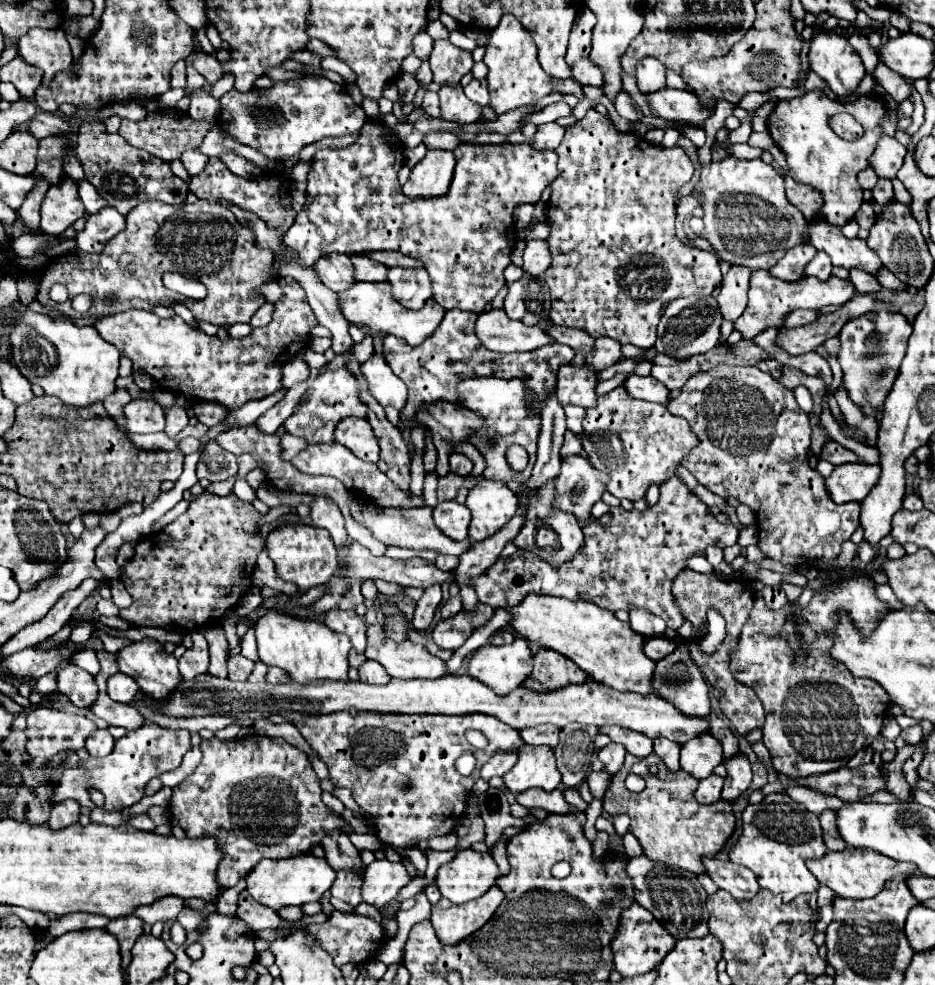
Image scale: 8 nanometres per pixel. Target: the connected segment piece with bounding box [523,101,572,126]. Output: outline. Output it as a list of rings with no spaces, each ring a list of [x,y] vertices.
[[[561,101],[545,107],[543,111],[528,116],[523,123],[529,122],[538,126],[548,122],[555,122],[557,119],[570,116],[571,114],[572,108],[564,101]]]

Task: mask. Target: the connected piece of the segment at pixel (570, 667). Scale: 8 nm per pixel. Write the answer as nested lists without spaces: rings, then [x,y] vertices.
[[[540,649],[534,655],[534,671],[524,681],[524,687],[534,691],[552,691],[556,687],[584,681],[584,671],[580,671],[580,667],[576,667],[568,657],[550,649]]]

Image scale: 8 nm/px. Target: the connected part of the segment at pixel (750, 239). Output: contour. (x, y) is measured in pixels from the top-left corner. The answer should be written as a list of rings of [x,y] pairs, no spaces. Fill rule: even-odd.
[[[728,157],[720,163],[710,163],[710,167],[702,169],[694,195],[704,207],[706,229],[700,235],[712,243],[722,261],[750,269],[770,269],[790,247],[804,241],[808,219],[788,203],[784,177],[760,159],[738,161]]]

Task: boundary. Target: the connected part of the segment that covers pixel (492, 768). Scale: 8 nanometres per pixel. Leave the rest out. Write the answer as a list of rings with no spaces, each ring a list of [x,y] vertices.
[[[510,751],[510,753],[498,753],[494,755],[484,767],[482,767],[482,779],[484,781],[490,781],[492,777],[502,777],[506,771],[512,769],[512,765],[516,763],[516,751]]]

